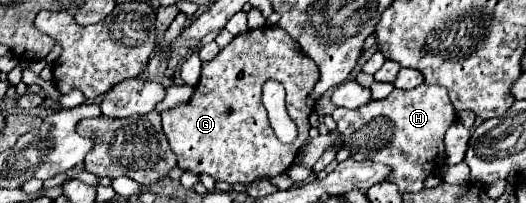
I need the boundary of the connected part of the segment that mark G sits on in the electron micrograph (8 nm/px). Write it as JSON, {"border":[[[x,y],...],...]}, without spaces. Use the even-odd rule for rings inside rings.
{"border":[[[261,27],[237,35],[213,61],[203,65],[191,101],[161,113],[163,131],[173,153],[177,153],[177,165],[199,175],[207,173],[215,181],[227,181],[229,185],[249,185],[259,177],[285,173],[293,165],[303,141],[309,137],[311,125],[307,119],[315,109],[315,101],[307,95],[313,91],[317,81],[317,65],[301,51],[287,31]],[[269,79],[285,83],[287,113],[299,129],[297,139],[289,145],[283,145],[275,137],[261,103],[261,85]]]}

